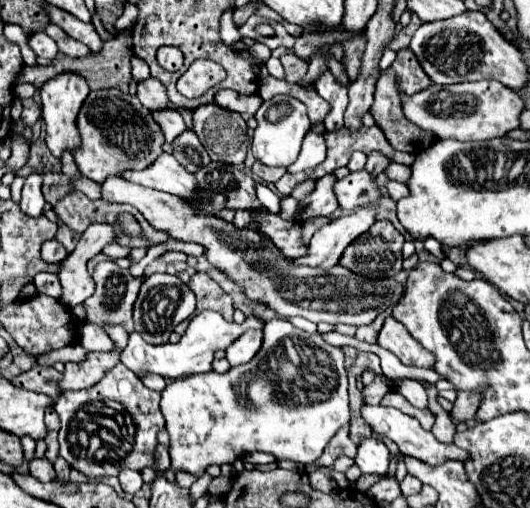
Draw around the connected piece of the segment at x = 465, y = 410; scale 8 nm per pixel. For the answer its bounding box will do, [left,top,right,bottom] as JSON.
[449,390,481,422]

